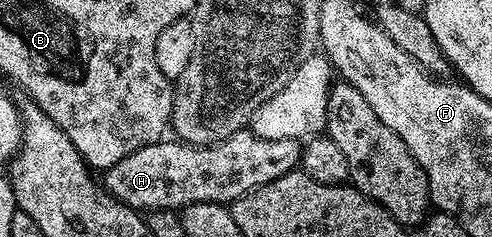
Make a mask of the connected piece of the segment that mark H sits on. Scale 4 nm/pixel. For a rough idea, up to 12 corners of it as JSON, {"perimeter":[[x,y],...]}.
{"perimeter":[[248,128],[162,139],[104,170],[129,209],[225,205],[301,164]]}

